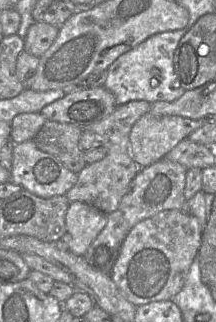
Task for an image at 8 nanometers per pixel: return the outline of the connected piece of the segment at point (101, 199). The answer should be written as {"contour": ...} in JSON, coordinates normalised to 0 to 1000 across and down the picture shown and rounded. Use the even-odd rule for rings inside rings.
{"contour":[[[602,314],[542,329],[468,376],[389,398],[458,422],[472,453],[491,463],[491,484],[449,503],[403,509],[356,540],[352,571],[306,599],[319,627],[389,627],[486,665],[509,665],[546,649],[560,618],[648,528],[602,472],[602,410],[616,388],[662,357],[690,351],[694,335],[699,320],[681,314]]]}

